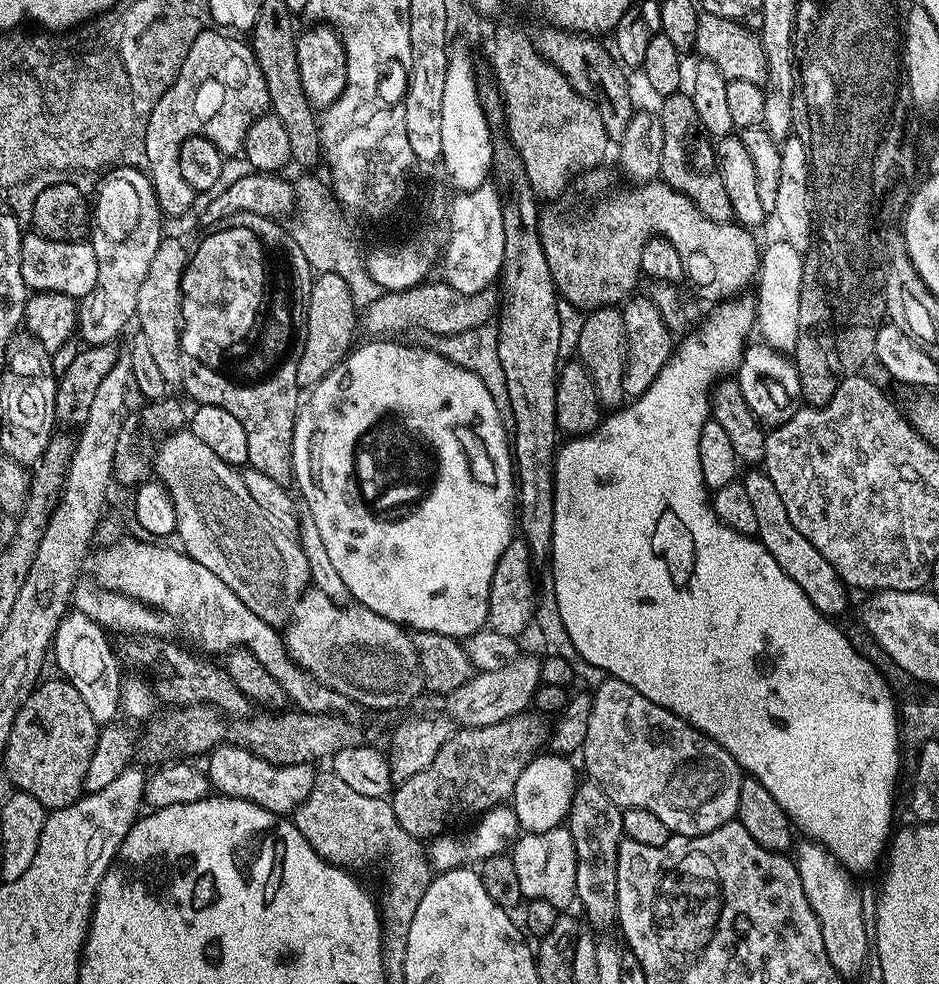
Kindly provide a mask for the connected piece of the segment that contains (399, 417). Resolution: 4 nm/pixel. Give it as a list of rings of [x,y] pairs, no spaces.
[[[388,408],[352,440],[348,480],[352,480],[352,492],[356,492],[360,508],[376,524],[404,524],[404,528],[412,528],[412,516],[432,500],[432,492],[440,484],[440,452],[436,452],[436,444],[420,428],[408,424],[408,416],[400,408]]]

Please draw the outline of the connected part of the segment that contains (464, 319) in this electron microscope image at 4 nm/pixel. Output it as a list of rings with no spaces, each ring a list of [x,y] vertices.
[[[425,282],[401,292],[384,292],[362,312],[362,328],[372,338],[392,338],[396,332],[408,332],[411,328],[421,328],[436,336],[451,338],[466,330],[489,323],[498,312],[498,292],[495,287],[482,290],[478,294],[462,294],[446,282],[432,284]]]

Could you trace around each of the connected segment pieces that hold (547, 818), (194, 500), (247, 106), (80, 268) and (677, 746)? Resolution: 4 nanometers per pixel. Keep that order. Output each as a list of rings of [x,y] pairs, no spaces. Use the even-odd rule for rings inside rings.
[[[553,752],[543,754],[534,756],[523,768],[512,799],[512,809],[517,825],[524,832],[545,833],[546,830],[559,827],[567,819],[578,785],[576,772],[567,757]]]
[[[177,430],[171,433],[164,442],[165,444],[160,448],[160,457],[157,455],[154,460],[154,476],[168,489],[169,496],[173,500],[174,514],[176,515],[175,535],[180,536],[181,542],[179,541],[179,543],[182,545],[183,551],[187,552],[190,558],[194,558],[194,562],[202,562],[202,566],[206,566],[206,570],[210,570],[210,574],[218,574],[218,578],[222,578],[222,582],[226,582],[226,586],[230,586],[230,590],[234,590],[234,594],[238,594],[238,598],[242,598],[242,602],[246,602],[246,606],[250,606],[250,610],[254,610],[254,614],[258,614],[258,618],[262,618],[267,624],[273,626],[280,626],[280,623],[283,625],[291,617],[292,610],[300,601],[301,596],[310,588],[306,555],[300,549],[299,543],[260,509],[258,502],[254,502],[254,498],[250,498],[250,490],[246,490],[243,475],[233,465],[222,462],[222,458],[218,458],[218,454],[214,454],[214,450],[210,450],[210,446],[206,446],[206,442],[202,442],[202,438],[195,436],[191,430]]]
[[[205,30],[194,38],[178,78],[158,98],[146,126],[146,171],[154,186],[156,205],[165,217],[176,218],[176,204],[184,200],[184,184],[176,176],[176,148],[182,150],[186,138],[201,136],[214,142],[224,157],[237,155],[251,124],[269,108],[266,78],[262,78],[247,39],[224,30]],[[176,188],[180,188],[180,200],[176,200]]]
[[[32,230],[21,239],[20,265],[22,278],[33,293],[57,292],[83,298],[98,282],[98,258],[94,258],[91,243],[84,240],[51,240]]]
[[[604,678],[600,684],[600,689],[592,696],[592,709],[590,710],[590,727],[586,730],[586,742],[582,749],[584,756],[584,768],[590,780],[602,789],[616,804],[622,809],[641,808],[650,810],[650,814],[655,814],[661,822],[666,822],[669,833],[677,836],[705,836],[710,830],[718,830],[718,826],[729,823],[736,816],[738,804],[724,804],[724,755],[727,750],[720,744],[715,744],[708,736],[703,736],[696,728],[691,728],[682,718],[678,718],[670,710],[650,702],[646,694],[638,694],[634,686],[630,686],[621,680]]]

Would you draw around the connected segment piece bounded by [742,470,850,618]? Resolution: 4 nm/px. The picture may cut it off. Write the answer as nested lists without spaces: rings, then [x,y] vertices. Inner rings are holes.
[[[748,470],[745,476],[743,473],[742,482],[746,486],[746,494],[750,494],[750,502],[754,502],[754,518],[758,518],[756,536],[760,543],[774,554],[774,562],[778,562],[778,566],[782,566],[782,570],[802,586],[806,598],[814,602],[818,611],[829,618],[840,618],[836,616],[847,610],[850,592],[838,570],[834,570],[834,566],[814,550],[806,534],[801,534],[794,522],[790,522],[790,514],[786,514],[786,506],[782,506],[782,498],[778,498],[778,490],[774,490],[774,482],[770,482],[767,472]]]

